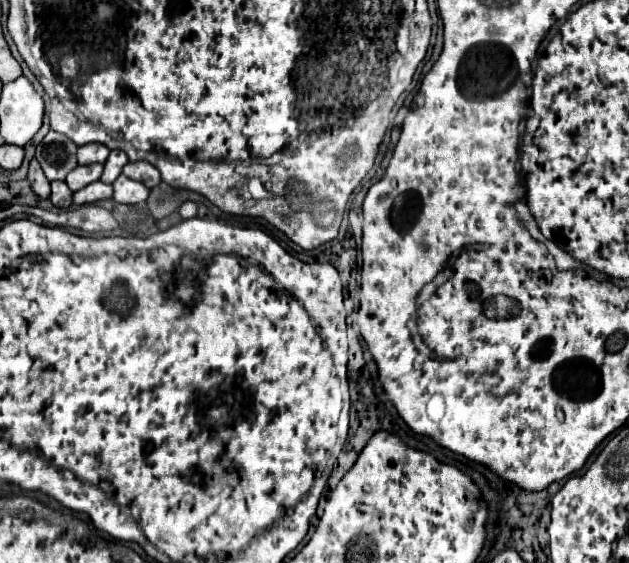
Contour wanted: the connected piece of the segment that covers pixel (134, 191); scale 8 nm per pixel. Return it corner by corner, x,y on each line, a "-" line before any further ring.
120,174
112,186
114,186
112,198
120,204
138,204
138,202
144,202
150,194
150,190
146,186
142,186
142,182
130,180
124,174

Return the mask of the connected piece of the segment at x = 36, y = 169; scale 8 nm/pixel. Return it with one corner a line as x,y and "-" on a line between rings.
32,160
30,162
30,168
28,168
28,182
30,182
30,188
40,196
40,198
48,198
50,196
50,182
46,180
38,160

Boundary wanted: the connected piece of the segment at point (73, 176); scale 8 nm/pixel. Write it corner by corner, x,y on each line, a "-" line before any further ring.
88,164
88,166
76,166
68,176
66,176
66,184
72,192
80,190
82,186
88,186
90,182
100,180
102,174
102,164

